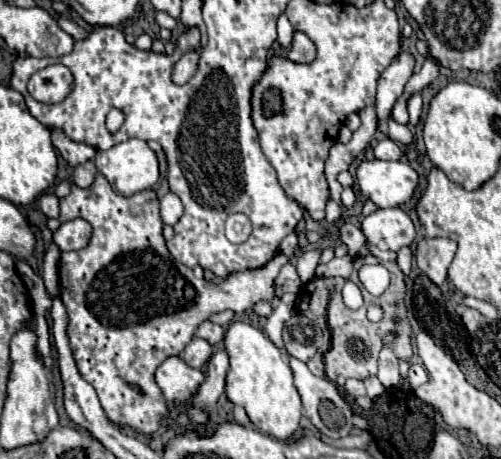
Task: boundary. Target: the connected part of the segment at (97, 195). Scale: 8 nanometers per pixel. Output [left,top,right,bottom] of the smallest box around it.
[60,172,290,434]

